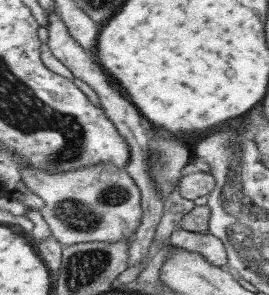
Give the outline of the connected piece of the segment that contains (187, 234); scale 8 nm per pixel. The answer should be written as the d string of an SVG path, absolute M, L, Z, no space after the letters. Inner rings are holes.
M177 228L172 231L168 239L171 244L180 246L182 250L202 254L208 262L212 262L216 266L226 267L229 264L224 241L218 236L214 236L209 230L206 233L200 233Z

